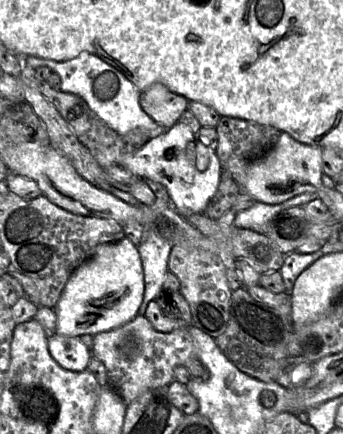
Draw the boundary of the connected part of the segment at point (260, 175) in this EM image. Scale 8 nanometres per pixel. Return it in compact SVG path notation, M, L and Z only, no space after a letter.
M281 132L276 144L248 165L243 191L256 202L278 204L321 188L322 173L322 148L300 143L288 133Z

